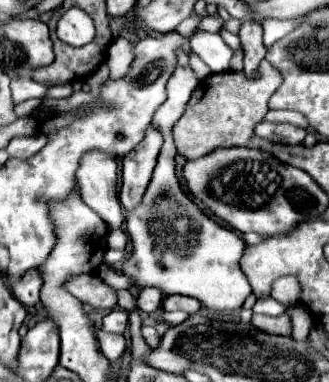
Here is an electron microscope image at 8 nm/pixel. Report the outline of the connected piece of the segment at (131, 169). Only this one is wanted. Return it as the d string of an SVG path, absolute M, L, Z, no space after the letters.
M150 124L144 132L142 142L122 158L122 188L118 198L124 210L134 210L140 206L156 168L156 158L160 154L162 142L162 132Z

